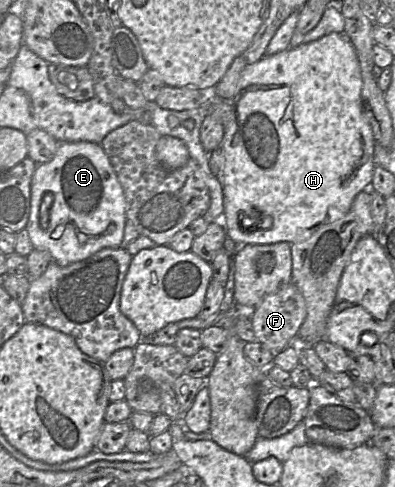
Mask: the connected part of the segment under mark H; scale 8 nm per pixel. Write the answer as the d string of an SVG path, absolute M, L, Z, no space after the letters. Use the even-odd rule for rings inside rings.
M332 32L315 41L289 47L273 55L263 56L242 71L237 84L237 94L232 99L234 104L233 118L224 128L224 136L220 146L224 155L224 166L220 175L223 188L223 223L228 237L241 246L277 242L293 244L309 237L320 225L329 224L342 218L349 211L356 195L361 191L370 190L368 188L372 182L375 166L373 162L375 140L372 129L362 114L361 91L360 62L352 42L344 33ZM260 216L272 217L270 228L258 228Z

